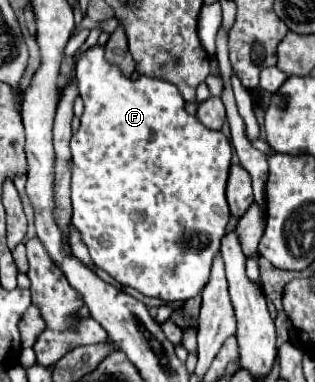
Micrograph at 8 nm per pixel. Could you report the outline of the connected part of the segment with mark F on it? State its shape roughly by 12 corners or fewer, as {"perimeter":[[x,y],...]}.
{"perimeter":[[94,46],[72,224],[148,298],[210,276],[232,148]]}

